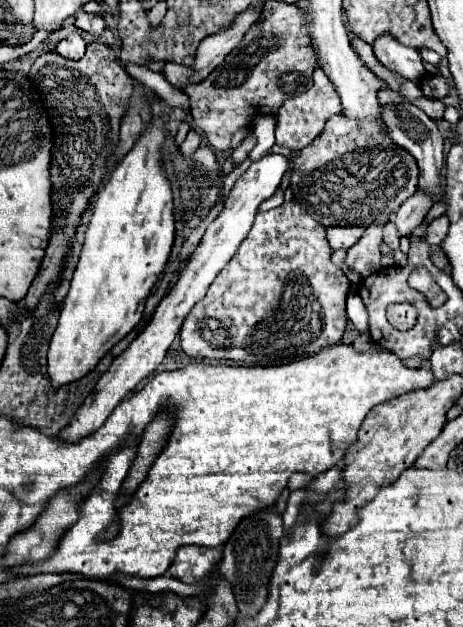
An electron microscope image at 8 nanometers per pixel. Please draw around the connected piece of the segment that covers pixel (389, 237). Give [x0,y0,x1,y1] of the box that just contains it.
[382,222,400,250]

